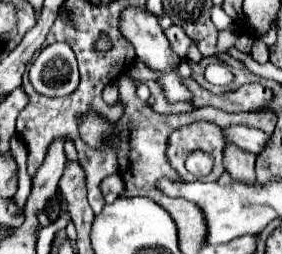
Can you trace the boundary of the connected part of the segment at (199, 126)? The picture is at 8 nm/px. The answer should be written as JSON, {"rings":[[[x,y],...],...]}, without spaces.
{"rings":[[[196,121],[186,127],[180,127],[176,133],[168,139],[168,159],[172,167],[180,173],[182,181],[186,181],[186,167],[184,161],[194,151],[210,153],[214,159],[214,169],[222,167],[222,151],[224,151],[224,139],[222,133],[218,133],[220,127],[210,121]]]}

